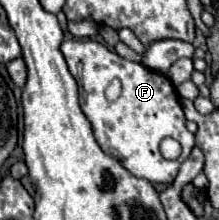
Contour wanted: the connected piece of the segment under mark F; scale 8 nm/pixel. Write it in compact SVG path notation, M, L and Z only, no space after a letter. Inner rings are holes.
M67 39L61 43L61 53L65 55L69 71L83 89L83 113L91 121L99 147L107 155L115 157L135 177L143 177L151 183L173 183L179 173L179 165L189 157L195 145L195 135L185 127L187 119L175 85L163 73L149 71L139 63L119 57L97 39ZM111 83L117 87L117 95L107 99L107 87ZM165 137L171 137L181 145L181 155L173 161L161 155L159 145Z

